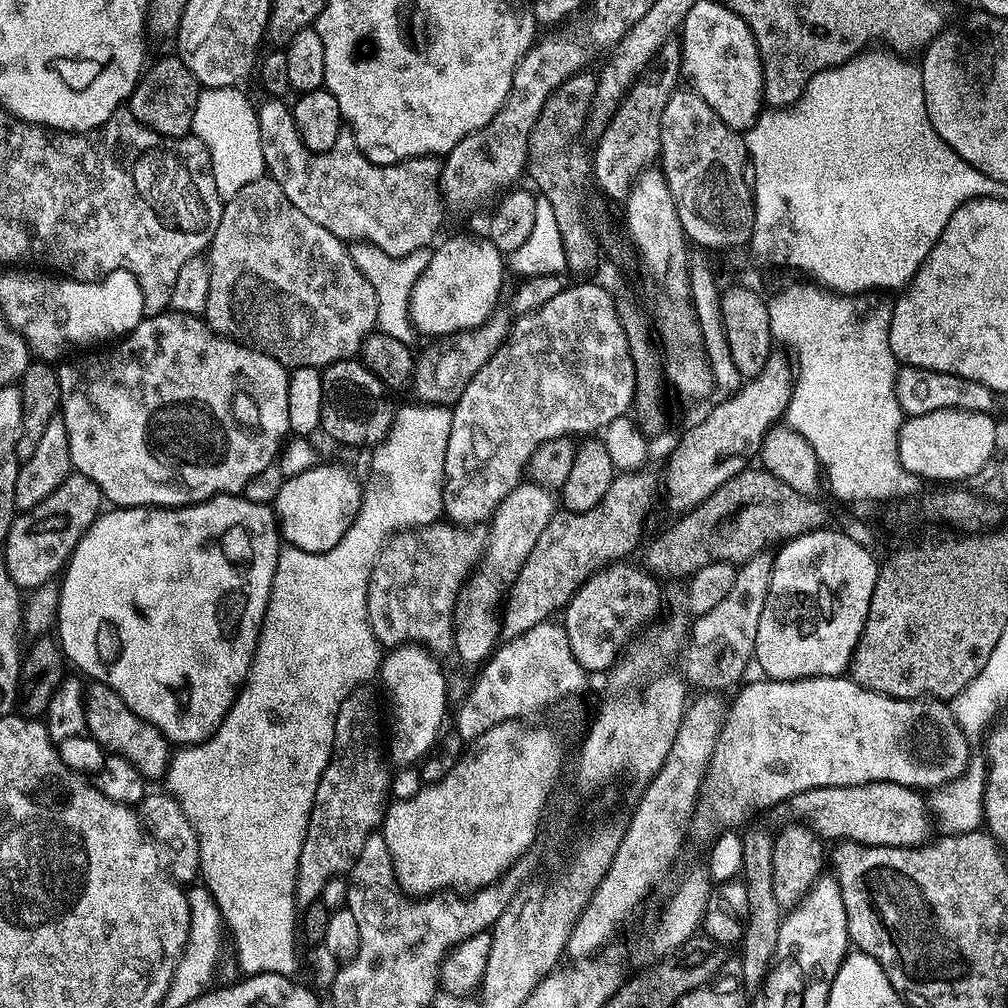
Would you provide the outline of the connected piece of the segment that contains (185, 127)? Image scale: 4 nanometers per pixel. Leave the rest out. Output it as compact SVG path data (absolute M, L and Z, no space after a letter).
M169 54L165 60L158 61L151 68L152 65L141 75L140 81L136 83L136 89L126 101L126 106L134 114L138 123L154 130L160 136L189 135L202 86L175 54Z

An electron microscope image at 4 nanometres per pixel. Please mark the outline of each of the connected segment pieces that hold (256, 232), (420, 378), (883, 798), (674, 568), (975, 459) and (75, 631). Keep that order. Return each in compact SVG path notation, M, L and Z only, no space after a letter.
M267 174L250 182L250 186L242 186L242 190L238 190L238 194L234 194L234 198L230 198L221 207L218 230L214 230L212 243L206 249L206 259L210 266L210 298L206 298L203 319L207 320L210 327L219 332L221 336L230 336L233 340L259 348L260 351L266 353L267 356L273 356L279 364L283 364L289 370L302 366L323 370L329 364L339 360L353 359L359 353L365 337L369 336L376 328L378 302L374 294L374 286L370 286L370 282L364 277L362 270L358 270L349 245L345 241L339 240L334 234L330 234L330 230L326 230L326 226L318 226L318 222L314 222L314 218L306 218L306 214L302 214L302 210L298 210L298 206L294 206L294 202L290 202L290 198L286 198L282 186L278 186L278 182L274 182L272 177Z
M496 310L484 323L477 328L465 328L463 332L456 332L452 336L437 339L424 353L419 353L414 364L414 371L410 381L410 388L416 391L416 400L426 404L443 404L451 406L466 390L470 378L486 366L486 362L502 346L502 342L508 336L510 316Z
M870 782L869 784L859 784L858 786L822 786L821 788L815 788L814 790L802 790L798 794L794 794L786 802L786 809L788 808L789 821L799 821L801 825L804 825L810 829L811 832L815 832L817 836L823 838L828 842L839 842L842 840L853 840L859 844L869 844L870 846L890 846L891 848L915 848L918 844L923 844L929 839L928 836L928 824L930 828L930 818L926 813L926 804L920 801L921 793L914 788L907 788L901 784L895 784L894 782Z
M749 466L722 482L701 504L687 509L677 524L670 525L649 546L647 571L657 578L683 581L714 562L745 564L758 553L771 549L771 544L779 545L791 537L825 527L829 523L828 512L816 500L791 489L762 467Z
M961 408L934 410L934 414L918 414L905 419L898 434L898 454L902 466L910 474L919 476L921 481L944 480L940 482L964 482L964 479L975 478L982 466L993 463L997 455L996 437L998 429L987 412L967 412Z
M233 494L230 496L214 496L211 500L203 500L200 504L186 504L183 508L157 508L149 506L147 508L121 508L113 507L111 510L101 511L96 521L84 531L84 537L78 542L78 546L72 551L72 559L68 561L66 569L62 574L64 586L59 587L60 604L56 607L56 623L54 625L55 635L58 637L58 643L65 657L79 670L89 681L105 684L110 686L110 690L114 690L114 694L118 694L118 698L122 698L122 702L126 702L126 706L130 706L130 710L134 710L134 714L138 714L138 718L145 720L147 724L152 724L164 737L176 746L191 746L193 744L203 744L209 736L216 733L216 728L226 718L226 714L232 709L232 704L236 701L236 696L240 693L240 689L244 686L244 679L248 677L248 671L252 665L254 658L254 650L256 643L260 637L260 627L264 621L264 615L268 609L268 599L272 593L272 583L274 582L274 574L276 573L276 563L280 557L282 547L282 537L278 527L275 511L269 505L255 504L249 500L245 500L243 495Z

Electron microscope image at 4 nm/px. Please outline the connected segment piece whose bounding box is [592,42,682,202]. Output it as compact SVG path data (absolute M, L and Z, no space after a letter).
M669 42L662 45L660 53L636 79L612 116L607 130L595 141L596 157L592 160L592 168L596 171L596 182L612 199L627 201L637 177L659 157L662 110L666 110L666 102L670 102L672 95L681 87L680 80L682 48L679 43Z

